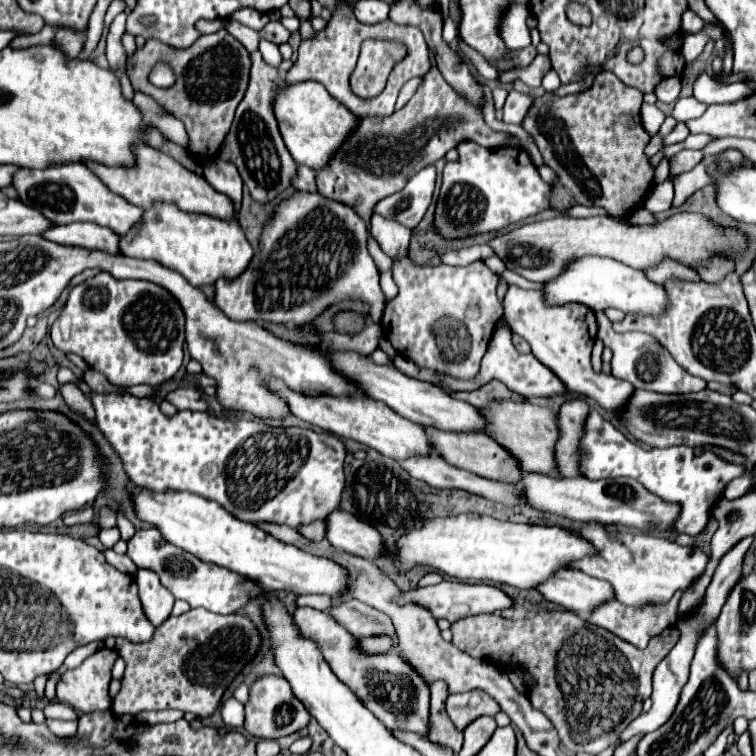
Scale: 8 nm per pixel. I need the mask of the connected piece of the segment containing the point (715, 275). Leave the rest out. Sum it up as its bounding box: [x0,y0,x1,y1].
[694,256,735,283]

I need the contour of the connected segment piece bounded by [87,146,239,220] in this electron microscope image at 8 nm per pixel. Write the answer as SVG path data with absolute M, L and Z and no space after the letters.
M139 146L135 148L137 160L139 164L131 170L125 168L105 168L99 164L87 164L113 192L117 192L119 196L123 196L125 200L129 200L131 204L149 210L155 204L163 202L163 204L175 204L179 210L183 212L191 212L191 214L205 214L205 216L213 216L219 220L237 220L237 210L235 204L229 196L223 196L223 192L217 192L211 184L205 182L205 178L201 174L195 174L187 168L183 168L177 160L173 160L171 156L151 148L151 146Z

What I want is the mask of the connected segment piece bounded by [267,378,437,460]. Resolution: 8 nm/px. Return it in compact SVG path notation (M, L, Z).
M267 378L267 386L271 390L277 390L285 400L289 400L293 416L319 426L321 430L333 432L341 438L357 440L383 456L389 456L393 460L409 460L413 456L433 456L437 454L425 428L421 424L415 424L411 420L405 420L403 416L397 416L387 404L381 404L373 398L345 398L345 396L317 396L317 398L307 398L295 392L289 392L281 380Z

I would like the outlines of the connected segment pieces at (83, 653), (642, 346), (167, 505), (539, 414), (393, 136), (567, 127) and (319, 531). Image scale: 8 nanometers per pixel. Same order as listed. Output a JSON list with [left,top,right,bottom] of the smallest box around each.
[[57,642,105,676],[603,332,707,394],[129,482,351,598],[481,402,559,476],[317,66,511,228],[523,72,653,218],[299,522,327,542]]

